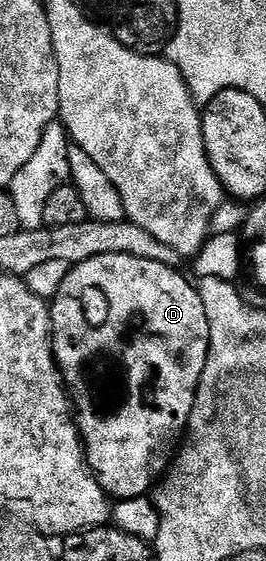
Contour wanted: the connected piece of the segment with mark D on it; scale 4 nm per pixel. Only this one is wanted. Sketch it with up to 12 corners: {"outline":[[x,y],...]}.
{"outline":[[126,254],[51,300],[53,357],[114,499],[171,465],[209,355],[201,291]]}

